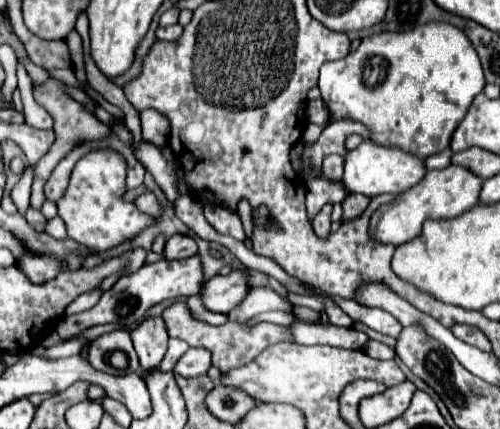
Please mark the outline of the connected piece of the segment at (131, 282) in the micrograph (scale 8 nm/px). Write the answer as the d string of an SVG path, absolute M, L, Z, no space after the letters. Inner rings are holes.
M198 254L192 258L186 258L186 260L160 260L160 262L144 264L138 272L134 272L130 276L122 276L108 292L102 294L100 302L90 310L64 316L59 321L56 332L60 334L60 338L70 340L84 328L90 328L96 324L122 324L122 326L130 328L136 322L140 322L144 318L144 314L152 306L160 304L162 300L176 300L176 298L188 298L188 296L200 294L204 282L206 280L204 280L204 270L202 270L202 260Z

